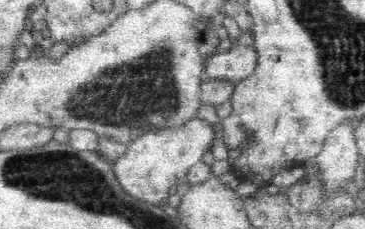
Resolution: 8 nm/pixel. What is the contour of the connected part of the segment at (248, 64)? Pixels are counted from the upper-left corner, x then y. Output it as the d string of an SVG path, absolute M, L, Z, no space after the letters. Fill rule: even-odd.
M239 44L229 51L211 57L205 65L209 78L227 78L235 85L255 72L258 63L257 48L254 45Z

